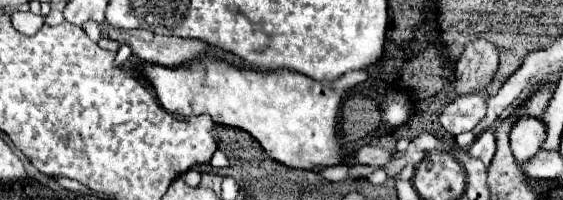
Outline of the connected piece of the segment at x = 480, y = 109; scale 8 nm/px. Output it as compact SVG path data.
M470 93L454 99L440 115L442 127L450 135L472 131L486 115L486 99L480 93Z

